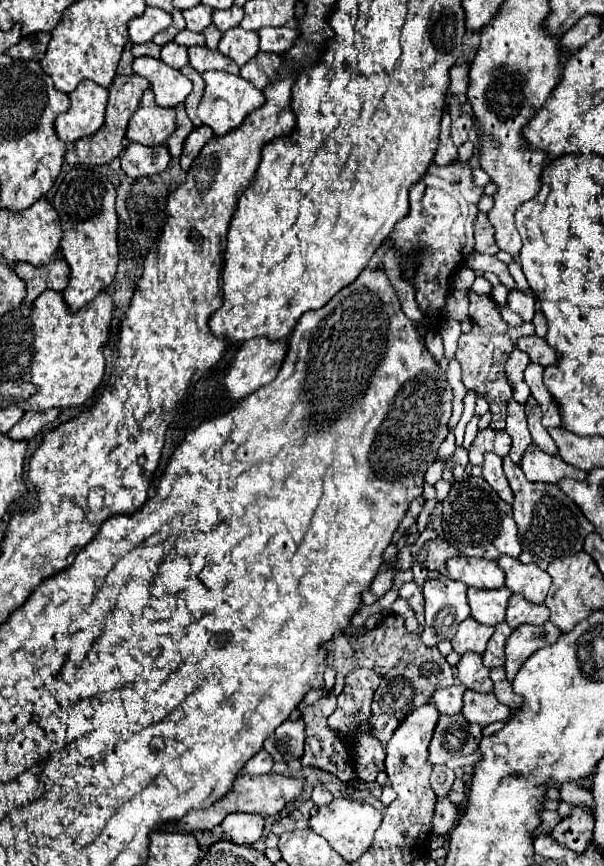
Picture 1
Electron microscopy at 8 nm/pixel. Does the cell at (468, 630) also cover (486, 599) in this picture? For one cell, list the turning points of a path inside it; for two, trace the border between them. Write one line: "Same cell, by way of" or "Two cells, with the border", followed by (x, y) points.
Two cells, with the border (470, 617), (474, 618), (474, 621), (480, 622), (481, 624), (495, 627)

